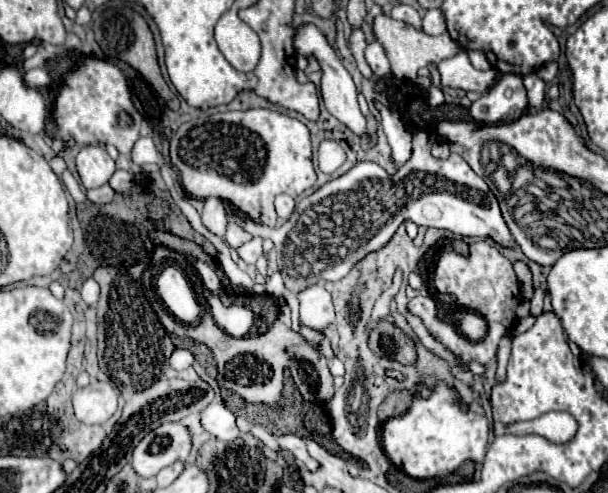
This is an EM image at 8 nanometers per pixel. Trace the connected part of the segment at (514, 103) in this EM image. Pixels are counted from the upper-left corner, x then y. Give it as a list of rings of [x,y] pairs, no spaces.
[[[504,74],[497,83],[497,89],[491,89],[489,95],[479,97],[469,107],[469,115],[475,123],[495,125],[517,121],[527,109],[527,89],[523,77],[515,74]]]

